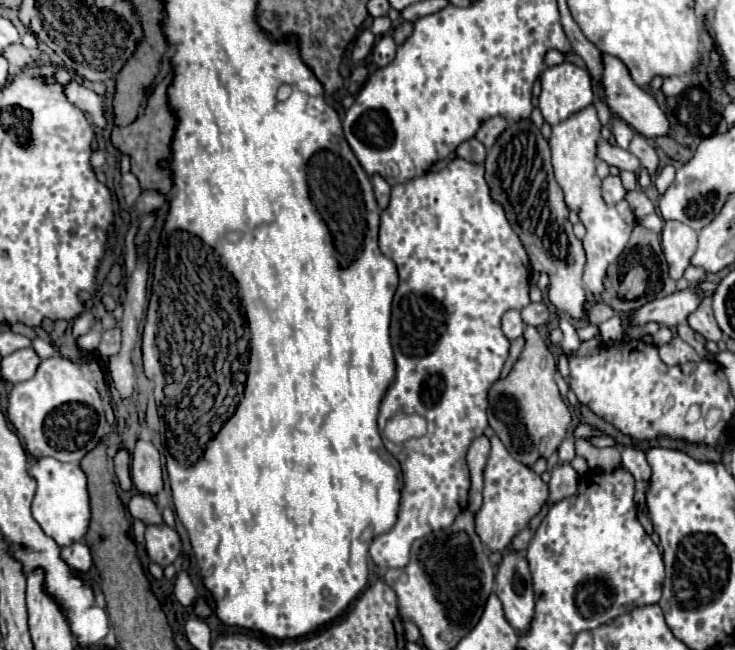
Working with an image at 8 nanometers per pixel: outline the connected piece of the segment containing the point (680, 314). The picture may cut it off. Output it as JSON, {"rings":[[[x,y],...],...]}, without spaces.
{"rings":[[[709,279],[699,281],[695,287],[675,291],[673,295],[643,305],[641,309],[635,311],[631,323],[643,325],[655,321],[667,327],[675,327],[677,323],[687,321],[687,317],[701,305],[705,297],[713,297],[713,291],[717,291],[717,281],[709,281]]]}

